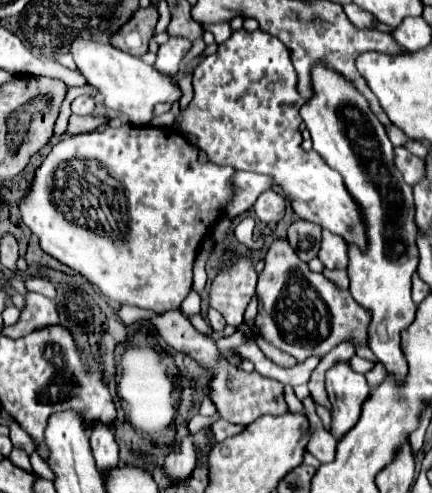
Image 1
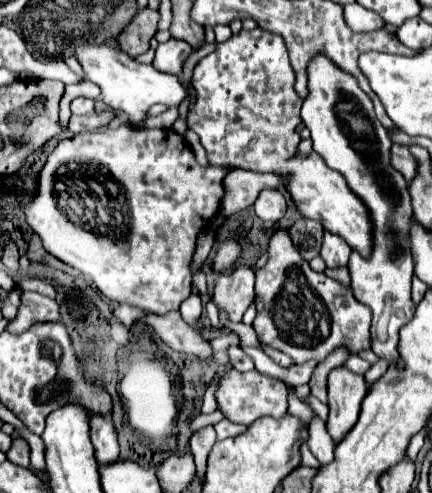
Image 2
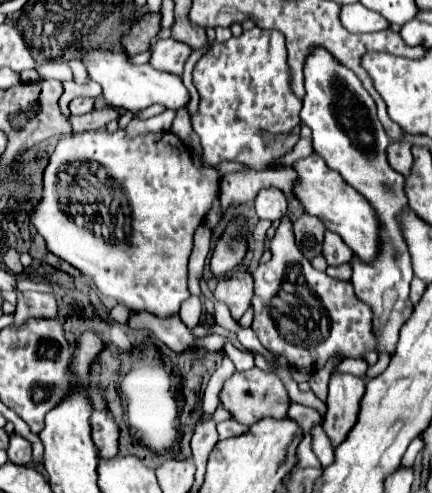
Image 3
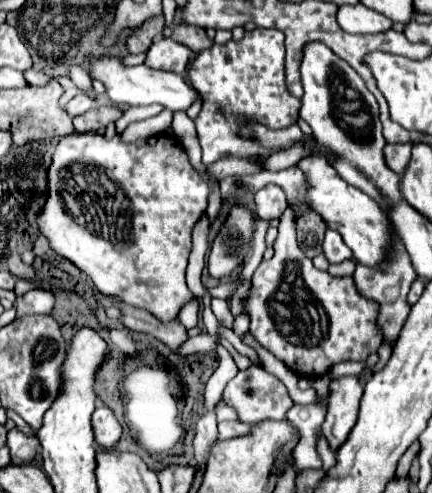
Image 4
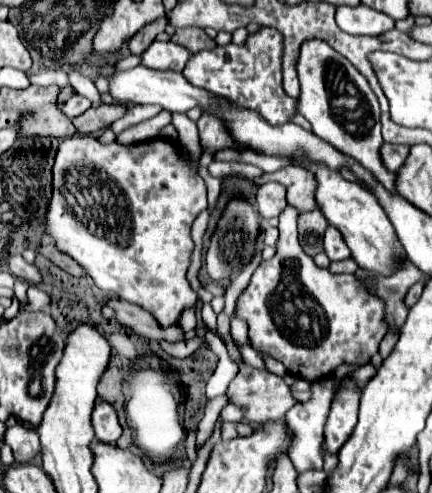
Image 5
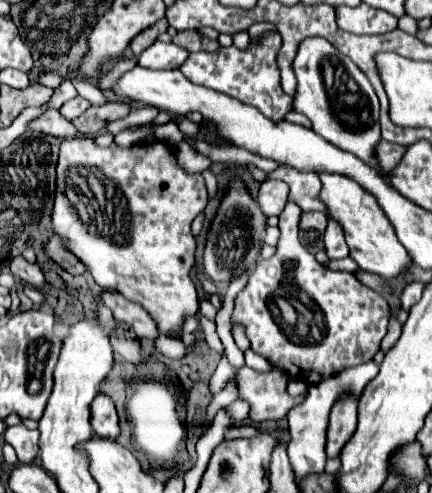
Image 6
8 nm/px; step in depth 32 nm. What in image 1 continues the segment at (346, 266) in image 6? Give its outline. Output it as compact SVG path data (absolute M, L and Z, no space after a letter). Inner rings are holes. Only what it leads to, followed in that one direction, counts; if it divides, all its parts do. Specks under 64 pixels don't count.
M324 270L324 276L338 284L340 288L348 288L348 272L346 270Z

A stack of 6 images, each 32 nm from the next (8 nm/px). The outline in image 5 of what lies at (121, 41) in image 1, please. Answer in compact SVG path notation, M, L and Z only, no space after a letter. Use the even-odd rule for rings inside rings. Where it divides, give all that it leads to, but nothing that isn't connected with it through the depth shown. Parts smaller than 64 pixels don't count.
M160 18L154 24L148 24L148 28L142 28L136 36L132 36L132 40L128 40L128 48L132 50L132 54L140 56L156 40L156 36L166 30L166 26L168 26L168 20Z

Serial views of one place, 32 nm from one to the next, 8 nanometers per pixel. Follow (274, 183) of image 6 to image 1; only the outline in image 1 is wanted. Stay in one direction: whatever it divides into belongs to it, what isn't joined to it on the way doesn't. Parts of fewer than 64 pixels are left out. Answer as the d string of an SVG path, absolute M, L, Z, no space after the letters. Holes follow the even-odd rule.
M266 190L260 194L260 198L254 204L254 212L262 222L278 222L284 216L284 208L286 208L286 200L274 192L274 190Z

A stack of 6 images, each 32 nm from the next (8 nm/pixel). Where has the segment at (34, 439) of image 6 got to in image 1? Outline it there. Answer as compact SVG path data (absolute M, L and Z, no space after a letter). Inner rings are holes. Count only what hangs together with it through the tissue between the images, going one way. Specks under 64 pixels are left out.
M14 448L14 450L10 452L8 460L10 460L12 464L16 464L16 466L20 466L20 468L28 470L28 472L32 472L32 466L30 466L30 458L28 458L28 454L26 454L22 448Z

